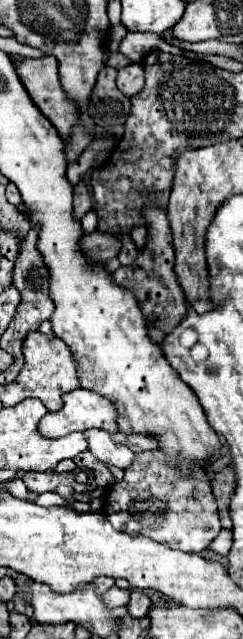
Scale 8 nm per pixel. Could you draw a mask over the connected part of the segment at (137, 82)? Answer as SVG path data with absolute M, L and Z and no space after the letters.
M130 64L122 70L118 70L118 78L116 78L118 90L124 92L124 96L134 96L144 88L144 70L142 66Z

